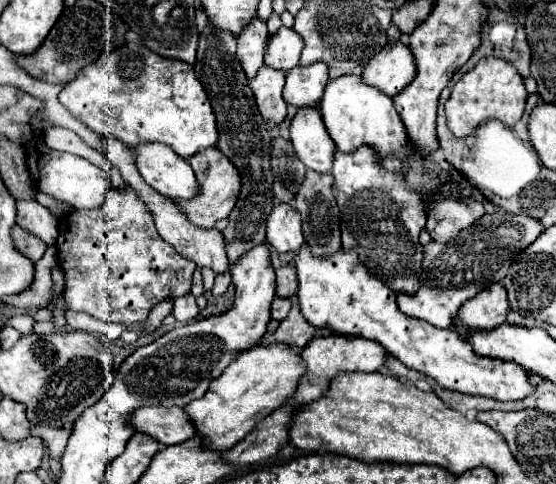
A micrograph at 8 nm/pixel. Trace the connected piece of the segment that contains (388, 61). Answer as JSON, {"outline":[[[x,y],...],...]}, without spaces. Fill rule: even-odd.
{"outline":[[[389,41],[385,51],[379,51],[365,67],[361,79],[365,85],[377,87],[389,97],[405,89],[415,75],[415,63],[409,47],[403,41]]]}

